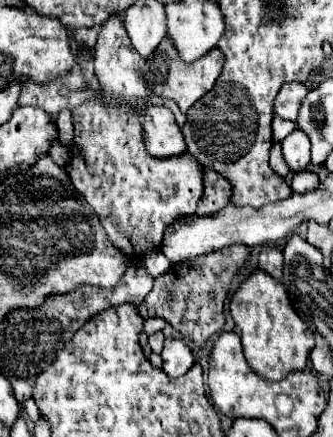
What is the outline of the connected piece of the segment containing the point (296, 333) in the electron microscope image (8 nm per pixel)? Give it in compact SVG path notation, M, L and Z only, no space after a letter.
M260 269L254 271L234 293L230 303L230 315L240 327L244 357L258 373L258 377L266 381L282 381L292 371L302 371L308 363L310 349L314 347L314 335L308 325L294 313L290 299L278 281Z

